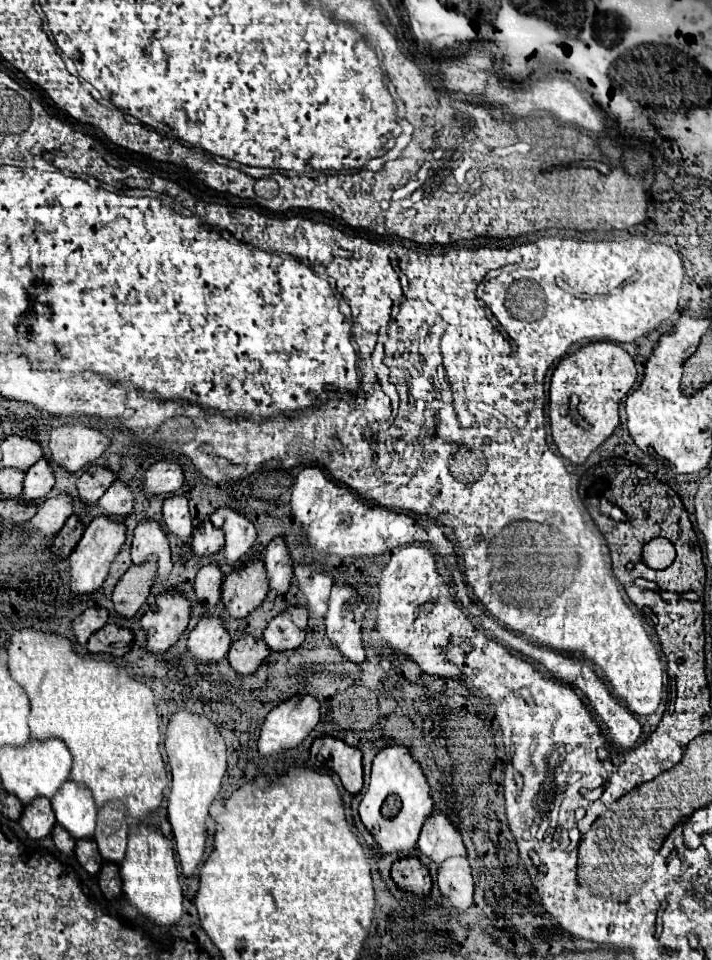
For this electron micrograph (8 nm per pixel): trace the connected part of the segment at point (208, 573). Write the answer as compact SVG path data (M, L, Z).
M217 562L205 564L195 578L195 594L207 608L215 608L221 598L221 584L223 584L223 574L219 564Z

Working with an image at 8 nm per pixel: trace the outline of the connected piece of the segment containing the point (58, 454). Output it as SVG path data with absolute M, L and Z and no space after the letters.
M65 424L51 432L49 458L67 472L77 472L95 462L109 448L109 444L111 438L107 438L101 430L85 424Z

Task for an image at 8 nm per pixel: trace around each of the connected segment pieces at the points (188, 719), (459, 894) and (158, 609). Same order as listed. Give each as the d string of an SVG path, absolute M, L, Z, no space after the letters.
M179 710L169 720L165 750L171 766L171 792L167 816L175 836L181 872L185 876L191 876L205 852L209 806L221 790L221 782L227 768L227 746L219 728L207 716Z
M455 856L439 866L439 888L447 898L447 904L457 912L463 912L473 902L473 876L465 856Z
M181 590L159 594L155 606L141 618L143 630L147 632L147 650L153 654L167 652L187 630L189 618L191 604Z

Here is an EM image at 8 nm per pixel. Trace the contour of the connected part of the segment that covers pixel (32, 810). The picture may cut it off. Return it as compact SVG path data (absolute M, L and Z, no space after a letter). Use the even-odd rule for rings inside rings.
M41 796L41 798L31 800L23 808L19 822L31 840L41 840L51 832L51 828L55 826L57 820L55 820L55 812L51 808L51 802Z

